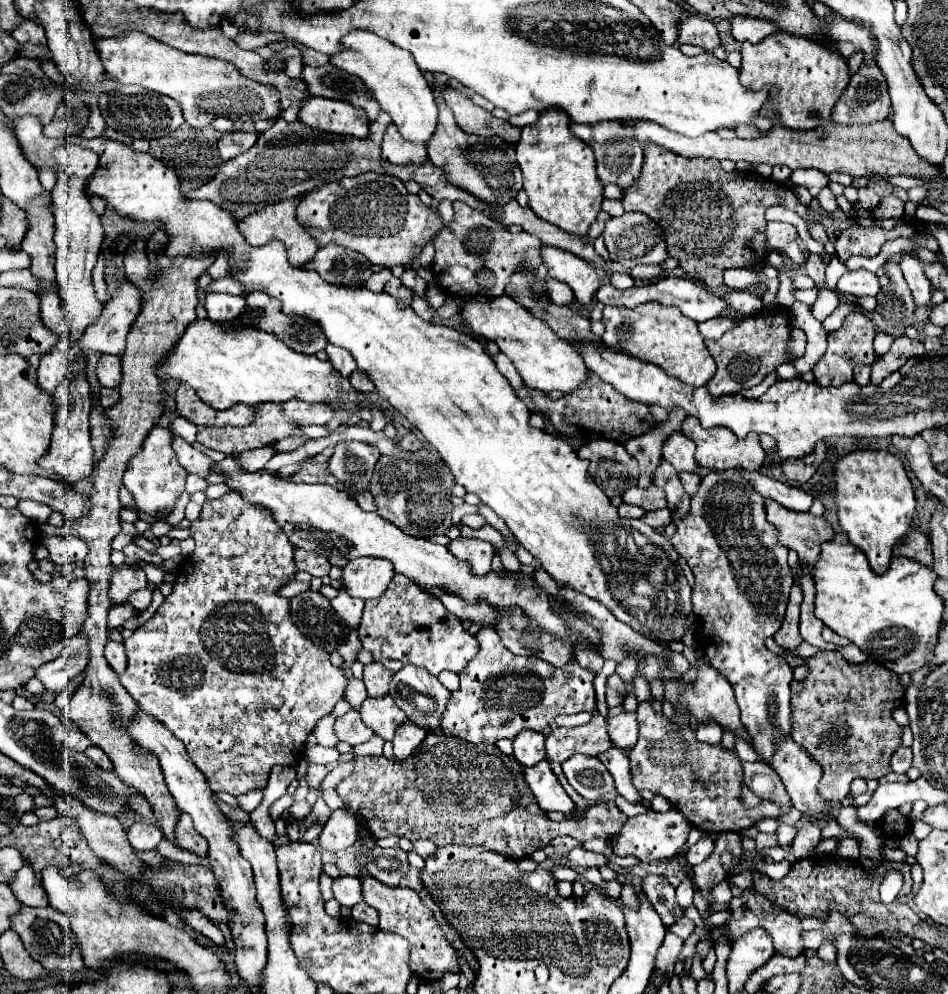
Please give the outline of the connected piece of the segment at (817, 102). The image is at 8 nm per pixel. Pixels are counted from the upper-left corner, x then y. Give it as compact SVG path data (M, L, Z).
M776 32L758 44L742 44L740 82L746 88L768 88L770 100L766 110L776 112L780 122L792 130L814 130L830 120L844 86L850 80L848 60L828 42Z

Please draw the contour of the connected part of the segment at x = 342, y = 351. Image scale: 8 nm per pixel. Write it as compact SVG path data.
M326 344L326 348L324 348L324 350L326 350L326 354L330 354L330 358L332 358L334 366L336 366L342 374L350 376L350 374L354 372L356 362L354 362L352 354L350 354L346 348L336 348L336 346L332 346L332 344Z

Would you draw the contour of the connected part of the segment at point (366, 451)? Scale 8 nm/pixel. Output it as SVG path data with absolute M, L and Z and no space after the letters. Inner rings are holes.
M340 442L330 458L332 474L348 488L368 488L372 470L380 458L376 446L364 442Z

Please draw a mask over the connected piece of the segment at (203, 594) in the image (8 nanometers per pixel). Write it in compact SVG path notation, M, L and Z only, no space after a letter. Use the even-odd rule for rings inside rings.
M228 492L218 500L206 500L204 502L202 514L200 514L200 518L196 522L192 522L190 532L192 532L192 538L196 542L196 550L188 558L182 560L178 580L174 584L172 594L164 598L164 602L160 604L160 608L154 612L154 616L150 620L146 620L140 628L136 628L132 632L132 636L128 640L124 640L126 656L128 656L128 668L120 676L120 682L128 690L128 694L136 700L140 710L144 710L152 718L156 718L178 740L184 742L186 752L190 754L190 758L198 766L198 770L204 772L204 776L208 778L208 784L210 784L210 788L214 792L224 790L224 792L228 792L232 796L240 796L240 794L246 794L250 790L262 788L266 784L266 780L268 780L270 770L276 764L294 766L294 764L298 764L302 760L308 734L314 730L316 722L322 716L332 712L334 704L342 698L348 680L346 680L342 670L338 670L336 666L330 664L328 652L318 648L316 644L312 644L296 628L296 624L290 618L288 600L278 596L278 588L282 586L282 582L288 582L292 574L296 574L296 566L294 566L294 560L292 560L292 544L284 536L280 526L274 522L274 516L270 514L268 508L246 502L240 492Z

